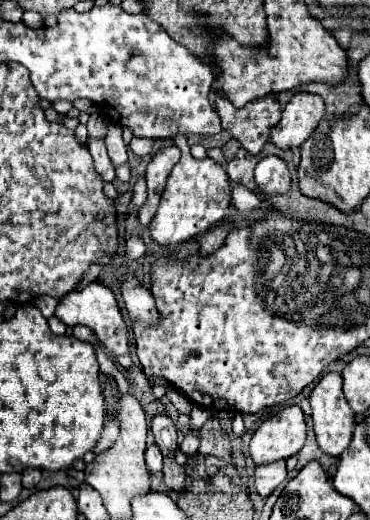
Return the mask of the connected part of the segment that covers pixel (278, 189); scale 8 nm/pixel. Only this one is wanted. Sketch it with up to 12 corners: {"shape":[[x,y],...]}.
{"shape":[[264,157],[254,179],[264,195],[288,195],[288,163]]}

